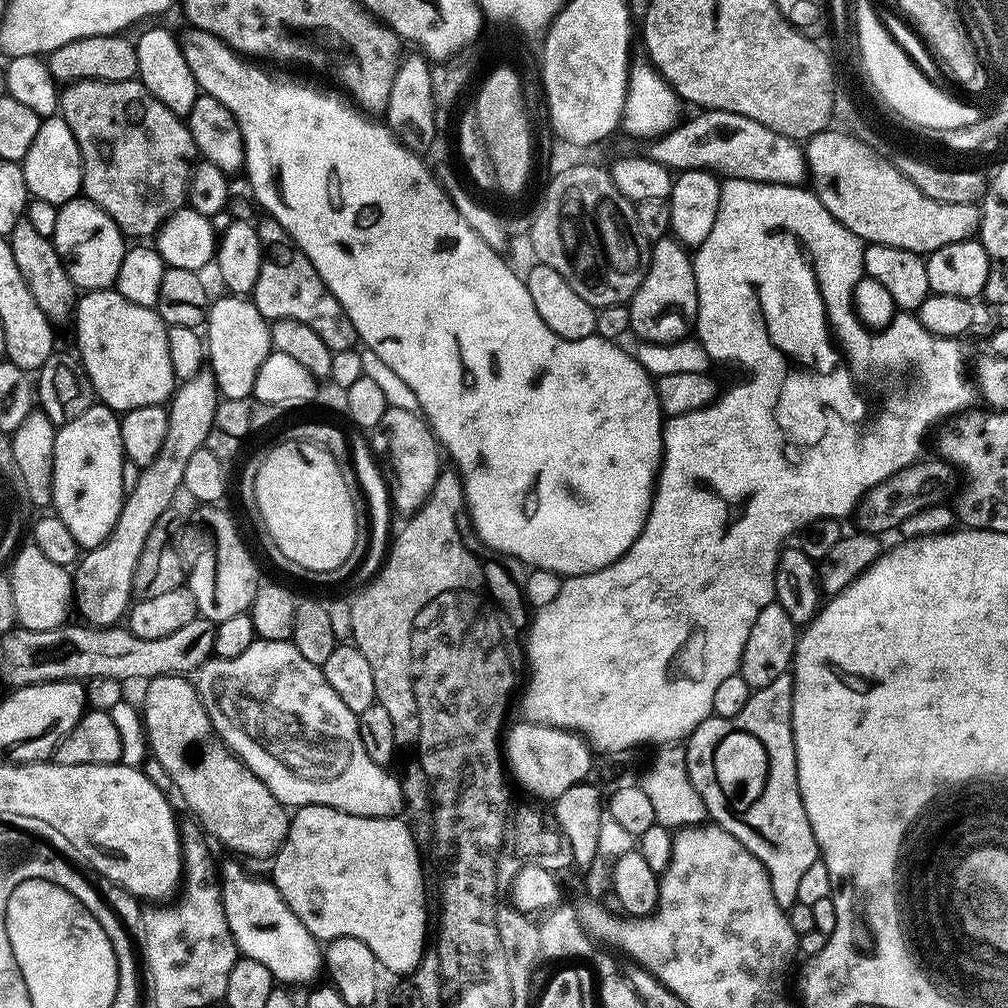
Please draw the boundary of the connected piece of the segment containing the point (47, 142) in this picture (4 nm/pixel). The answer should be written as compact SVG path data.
M57 114L41 119L38 134L34 134L34 142L30 142L30 150L26 150L22 167L29 197L59 206L81 195L84 183L82 158L78 150L78 142L74 134L70 134L70 126L66 126L63 116Z

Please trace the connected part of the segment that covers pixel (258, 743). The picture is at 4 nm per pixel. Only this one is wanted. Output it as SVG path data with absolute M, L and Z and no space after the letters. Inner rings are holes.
M258 638L253 644L246 646L246 651L243 654L238 654L238 658L209 658L195 673L194 683L202 706L212 723L213 732L268 787L270 794L274 794L274 798L278 798L280 804L292 810L307 804L321 804L355 816L399 817L405 811L406 805L401 781L397 777L395 780L388 773L389 769L385 765L376 764L374 758L370 758L370 754L366 754L366 746L362 746L357 713L352 712L350 706L346 706L346 702L342 702L342 698L338 698L338 694L334 694L334 686L330 686L330 682L326 682L323 667L314 662L306 662L306 658L302 658L302 654L298 654L298 650L291 640L262 640Z

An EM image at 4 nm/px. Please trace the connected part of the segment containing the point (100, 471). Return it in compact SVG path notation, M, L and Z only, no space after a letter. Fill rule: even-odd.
M90 407L86 414L78 414L78 418L56 429L51 507L66 522L81 549L103 544L114 530L114 522L118 522L126 495L122 488L124 459L120 416L111 408Z

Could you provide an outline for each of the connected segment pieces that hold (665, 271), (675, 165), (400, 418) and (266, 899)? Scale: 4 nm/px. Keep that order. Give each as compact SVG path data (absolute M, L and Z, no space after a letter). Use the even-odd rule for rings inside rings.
M675 238L657 240L651 245L652 257L648 263L642 286L628 301L630 332L650 344L672 344L683 340L693 331L698 310L698 290L692 269L693 257L689 249Z
M704 110L693 120L685 119L665 136L655 139L647 148L654 162L680 172L706 171L729 180L753 180L759 184L791 184L800 186L806 180L804 148L797 141L774 130L766 130L762 122L730 114L726 110Z
M389 407L386 414L382 414L382 422L378 422L378 426L371 429L370 445L372 455L387 484L391 507L397 513L398 511L404 512L403 514L416 512L432 495L434 482L442 471L440 465L442 449L436 433L429 428L428 421L420 412Z
M236 864L223 865L222 891L224 893L224 909L226 922L230 926L230 934L236 939L236 947L244 956L262 962L270 970L270 974L277 981L285 985L308 984L316 975L322 972L322 948L310 930L304 928L304 923L292 913L290 906L282 898L282 894L272 883L271 879L255 880L247 876Z

